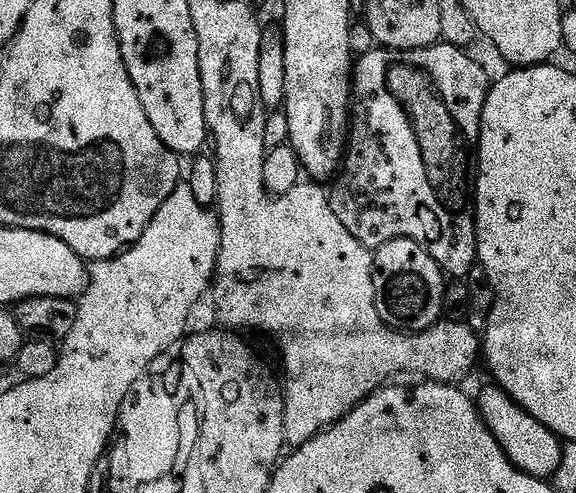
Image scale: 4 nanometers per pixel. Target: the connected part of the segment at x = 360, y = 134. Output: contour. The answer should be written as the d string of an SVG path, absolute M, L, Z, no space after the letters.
M441 43L425 49L385 49L373 47L355 62L352 74L352 99L350 102L350 132L342 168L330 189L332 210L338 215L342 227L358 239L370 251L381 249L399 237L418 243L440 264L440 268L452 279L467 278L468 272L478 263L476 255L476 174L478 172L478 154L480 151L480 124L482 111L490 88L488 73L471 57L471 52L456 45Z

